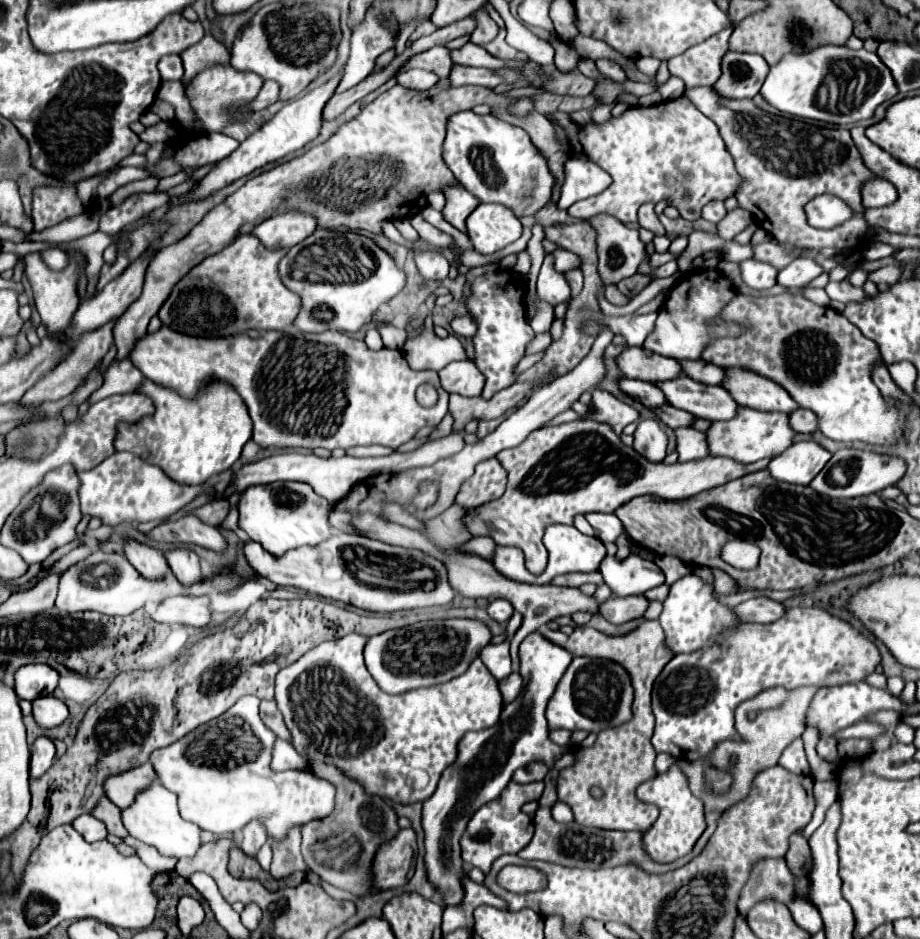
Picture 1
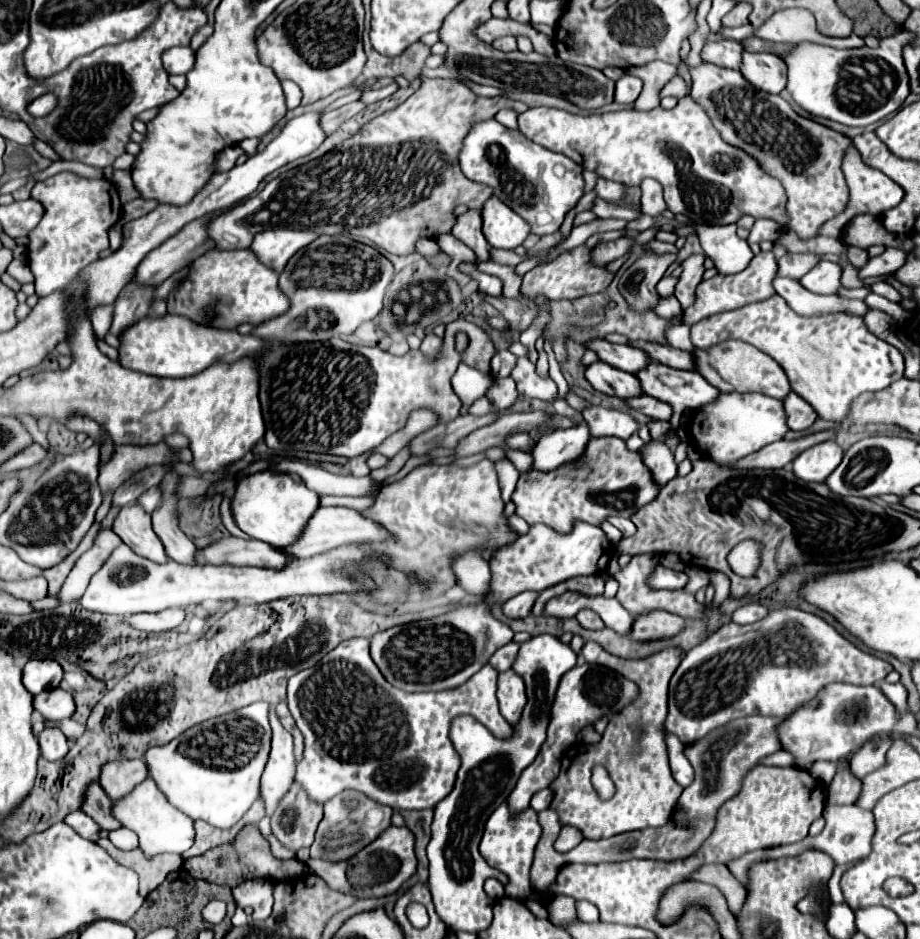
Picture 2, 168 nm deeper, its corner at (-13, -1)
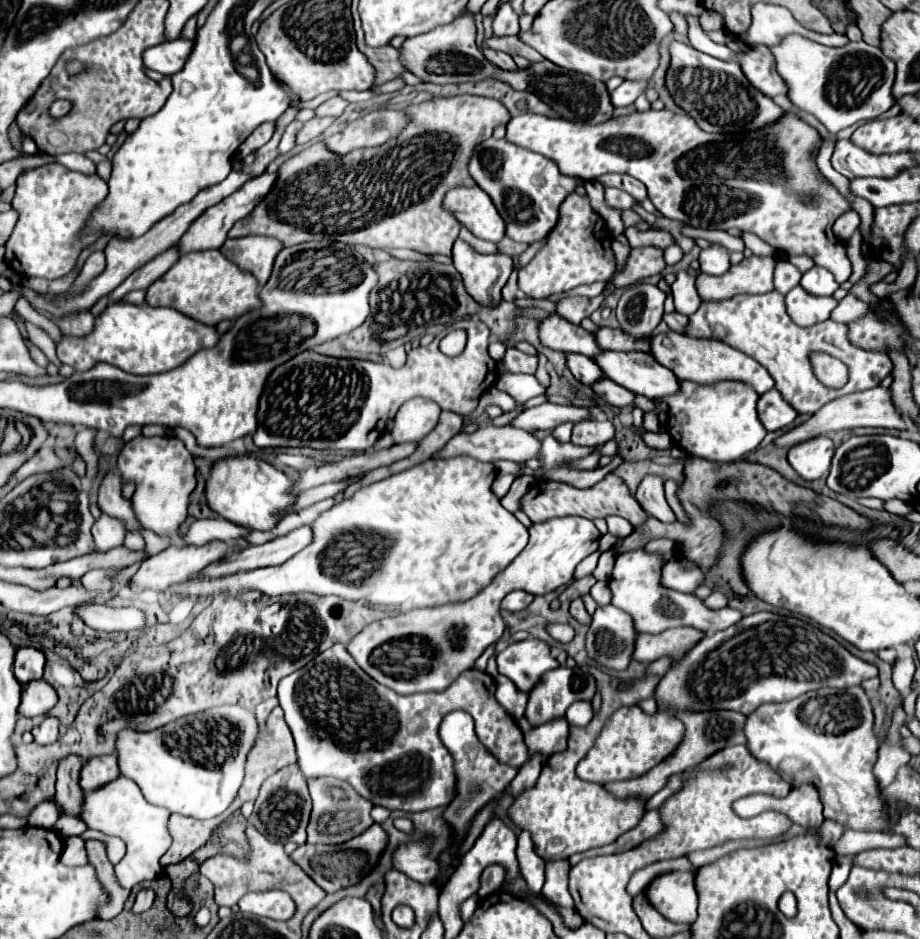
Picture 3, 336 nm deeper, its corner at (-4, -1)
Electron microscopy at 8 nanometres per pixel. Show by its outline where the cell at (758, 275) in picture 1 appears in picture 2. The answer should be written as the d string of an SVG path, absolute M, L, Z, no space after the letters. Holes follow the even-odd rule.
M775 277L773 289L777 295L781 295L791 309L795 309L799 315L813 315L813 313L849 313L863 317L867 313L867 305L863 301L845 301L837 295L817 295L807 289L803 289L795 279L787 277Z

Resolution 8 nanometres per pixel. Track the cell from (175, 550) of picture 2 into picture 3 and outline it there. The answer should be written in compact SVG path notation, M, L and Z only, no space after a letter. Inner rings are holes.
M138 435L124 443L118 453L118 471L122 481L134 483L132 509L138 523L156 533L176 535L178 527L186 519L188 495L196 487L196 465L190 451L174 435L164 437L144 437Z

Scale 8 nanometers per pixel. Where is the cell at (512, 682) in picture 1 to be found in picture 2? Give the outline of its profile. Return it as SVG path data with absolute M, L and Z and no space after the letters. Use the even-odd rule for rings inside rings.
M515 671L499 675L497 699L499 699L501 713L505 715L505 719L511 725L517 723L517 719L521 715L521 709L525 707L525 683Z

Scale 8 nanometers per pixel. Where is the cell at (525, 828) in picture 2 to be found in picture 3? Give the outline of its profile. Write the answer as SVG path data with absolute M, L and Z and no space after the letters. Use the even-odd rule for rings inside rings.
M490 865L488 869L484 869L482 877L480 877L480 889L478 889L478 897L488 897L490 893L498 891L502 887L504 881L504 869L498 865Z

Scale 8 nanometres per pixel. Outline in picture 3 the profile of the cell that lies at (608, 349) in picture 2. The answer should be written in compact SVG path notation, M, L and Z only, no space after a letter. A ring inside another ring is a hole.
M558 313L542 319L538 327L540 343L562 353L582 353L586 357L596 357L602 349L596 345L592 333L584 331L580 325L574 325L560 317Z

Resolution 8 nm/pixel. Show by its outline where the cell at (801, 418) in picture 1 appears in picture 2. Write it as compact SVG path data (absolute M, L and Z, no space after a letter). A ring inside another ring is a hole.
M791 393L789 397L785 397L783 405L787 411L789 429L793 431L805 431L817 421L817 413L813 411L813 407L807 401L803 401L797 393Z

